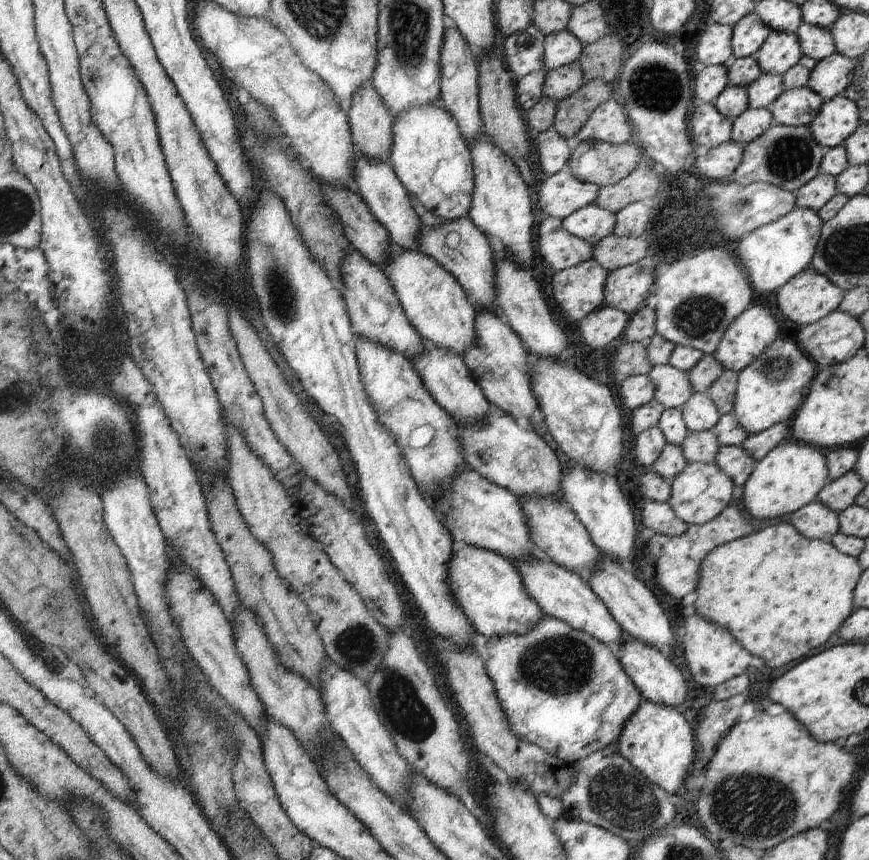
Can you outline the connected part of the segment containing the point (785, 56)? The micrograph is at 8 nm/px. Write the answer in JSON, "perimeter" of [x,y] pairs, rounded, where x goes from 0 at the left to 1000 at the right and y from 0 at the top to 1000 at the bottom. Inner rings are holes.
{"perimeter":[[[888,36],[864,66],[878,85],[900,88],[917,76],[923,65],[915,40]]]}

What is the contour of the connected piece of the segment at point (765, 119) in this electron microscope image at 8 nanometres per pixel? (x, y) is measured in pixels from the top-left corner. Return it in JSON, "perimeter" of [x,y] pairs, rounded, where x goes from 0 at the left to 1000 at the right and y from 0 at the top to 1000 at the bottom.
{"perimeter":[[[861,124],[854,133],[842,140],[841,163],[850,167],[861,167],[877,158],[890,144],[888,133],[881,127]]]}

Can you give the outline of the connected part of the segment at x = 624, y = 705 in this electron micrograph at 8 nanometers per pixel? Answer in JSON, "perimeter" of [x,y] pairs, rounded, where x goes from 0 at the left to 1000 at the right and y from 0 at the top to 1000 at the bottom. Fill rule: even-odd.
{"perimeter":[[[626,714],[619,726],[603,737],[564,741],[555,744],[552,751],[558,779],[568,794],[571,812],[587,849],[600,862],[617,866],[654,888],[709,863],[720,836],[726,835],[741,813],[719,783],[705,753],[640,717]]]}

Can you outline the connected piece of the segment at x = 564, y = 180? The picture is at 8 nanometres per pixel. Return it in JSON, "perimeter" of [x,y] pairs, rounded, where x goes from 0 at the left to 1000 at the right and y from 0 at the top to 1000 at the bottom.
{"perimeter":[[[652,197],[638,201],[619,216],[616,242],[631,247],[633,252],[650,255],[661,245],[686,233],[688,215],[667,212]]]}

